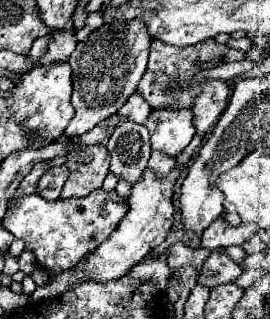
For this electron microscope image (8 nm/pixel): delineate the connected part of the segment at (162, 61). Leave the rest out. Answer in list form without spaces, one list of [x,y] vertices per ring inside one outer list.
[[[154,39],[150,45],[148,69],[138,85],[138,91],[150,103],[152,109],[188,109],[188,107],[192,107],[194,97],[200,93],[200,83],[190,87],[192,77],[198,71],[202,71],[200,65],[204,65],[206,61],[216,61],[216,59],[222,59],[224,63],[242,61],[244,55],[246,53],[234,51],[228,45],[222,45],[214,39],[208,39],[208,41],[198,43],[198,45],[190,45],[190,47],[174,47],[174,45],[166,45],[166,43]]]

